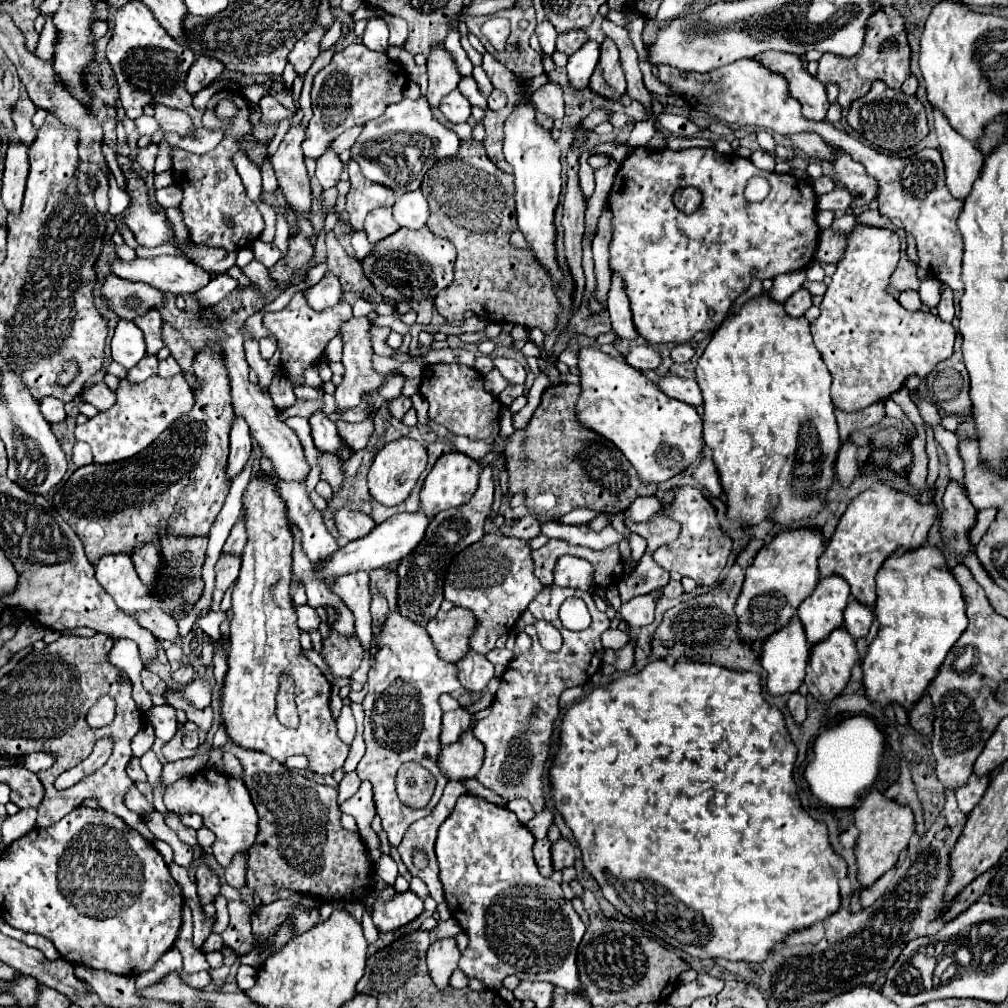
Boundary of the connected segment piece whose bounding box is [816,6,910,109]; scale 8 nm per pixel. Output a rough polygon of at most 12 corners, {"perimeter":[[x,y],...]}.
{"perimeter":[[882,6],[852,58],[824,54],[816,78],[849,109],[874,80],[910,76],[904,18]]}

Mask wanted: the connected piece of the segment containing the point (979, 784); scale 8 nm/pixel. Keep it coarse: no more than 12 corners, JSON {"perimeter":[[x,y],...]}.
{"perimeter":[[974,776],[956,788],[958,808],[970,814],[992,776]]}

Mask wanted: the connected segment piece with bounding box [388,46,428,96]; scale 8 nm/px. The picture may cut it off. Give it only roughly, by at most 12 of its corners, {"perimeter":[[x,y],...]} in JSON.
{"perimeter":[[398,46],[388,56],[402,64],[408,79],[417,83],[421,95],[428,86],[426,65],[417,66],[414,56]]}

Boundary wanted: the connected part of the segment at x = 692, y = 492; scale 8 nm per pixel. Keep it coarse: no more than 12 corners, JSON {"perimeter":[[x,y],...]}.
{"perimeter":[[676,488],[668,512],[678,540],[655,562],[698,586],[716,584],[732,552],[716,508],[698,488]]}

